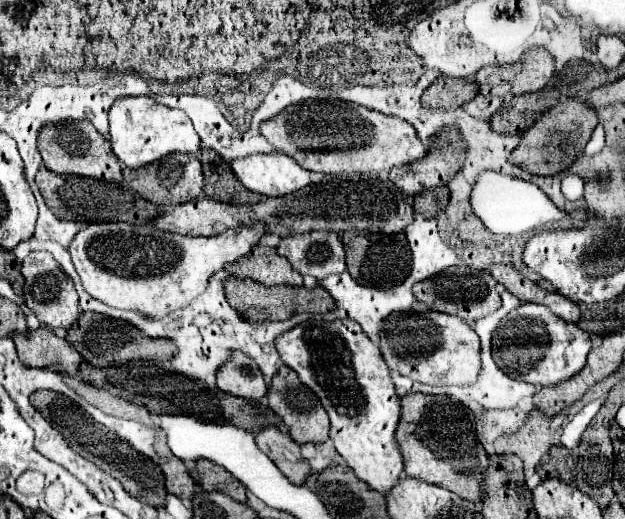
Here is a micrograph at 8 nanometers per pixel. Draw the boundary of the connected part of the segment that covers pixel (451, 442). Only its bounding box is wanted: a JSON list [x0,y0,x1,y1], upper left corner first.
[396,394,488,502]

